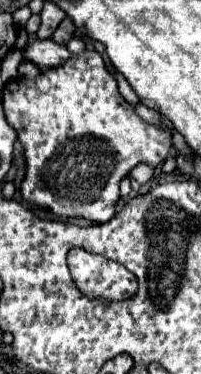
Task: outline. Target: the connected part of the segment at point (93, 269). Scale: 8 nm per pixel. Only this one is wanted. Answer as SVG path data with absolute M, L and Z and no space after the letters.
M83 249L69 251L69 270L77 289L97 301L121 301L137 291L137 277L131 271Z

